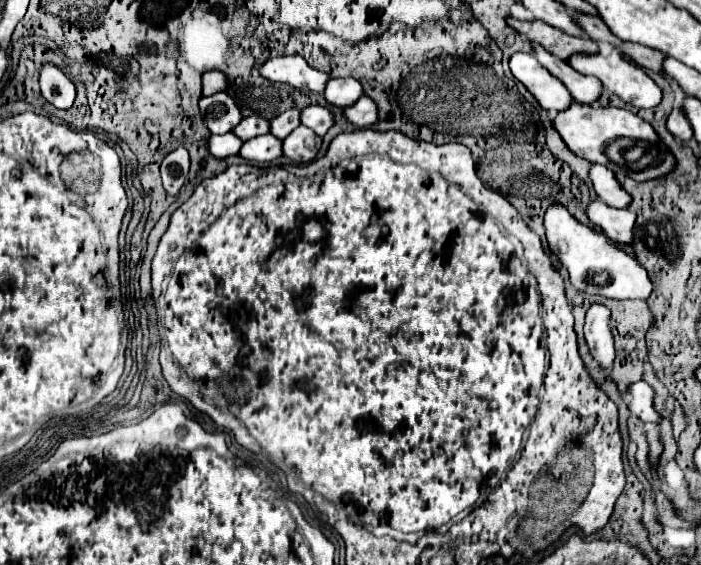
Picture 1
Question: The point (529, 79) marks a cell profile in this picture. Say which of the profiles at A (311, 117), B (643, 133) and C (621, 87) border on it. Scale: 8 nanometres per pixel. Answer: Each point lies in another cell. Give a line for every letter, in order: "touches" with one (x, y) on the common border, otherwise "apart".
A: apart
B: touches (564, 109)
C: apart

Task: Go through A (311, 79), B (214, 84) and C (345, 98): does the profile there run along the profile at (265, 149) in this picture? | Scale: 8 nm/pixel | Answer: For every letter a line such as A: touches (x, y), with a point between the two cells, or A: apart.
A: apart
B: apart
C: apart

